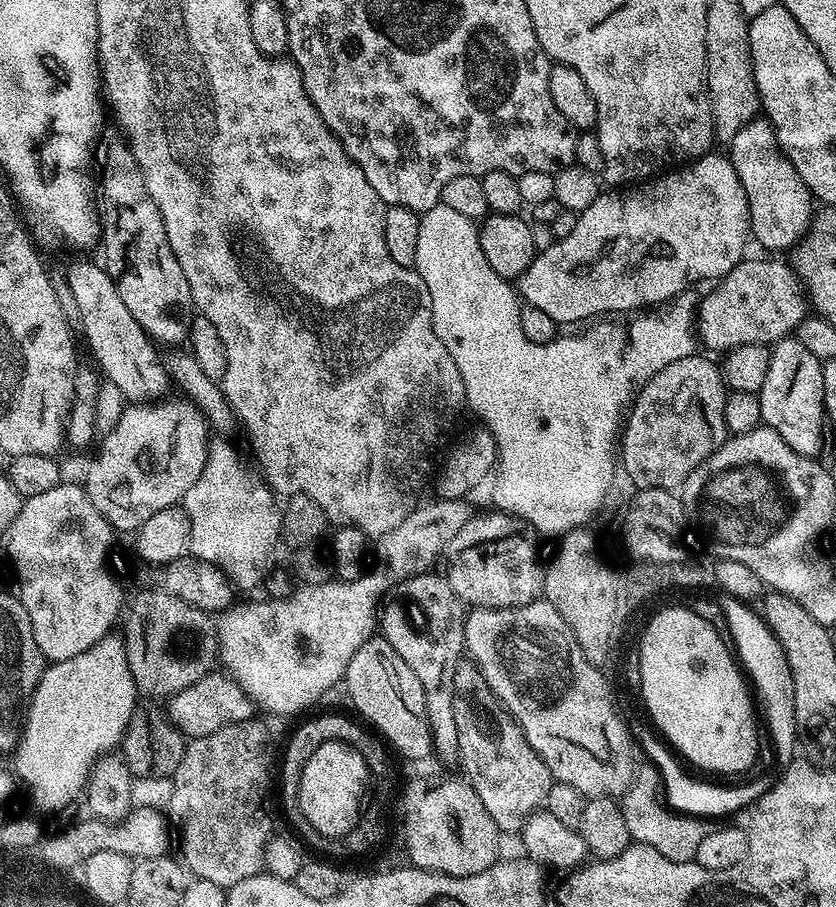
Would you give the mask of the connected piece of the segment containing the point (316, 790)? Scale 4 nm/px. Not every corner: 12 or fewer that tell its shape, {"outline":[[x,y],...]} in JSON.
{"outline":[[328,740],[302,770],[298,806],[318,834],[361,819],[370,775],[358,750]]}

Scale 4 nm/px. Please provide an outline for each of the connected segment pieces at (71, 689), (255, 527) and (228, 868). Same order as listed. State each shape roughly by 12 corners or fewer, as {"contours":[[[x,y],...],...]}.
{"contours":[[[103,636],[49,663],[11,753],[40,812],[85,795],[138,693]],[[216,434],[182,507],[191,555],[259,589],[277,493]],[[260,718],[189,739],[166,809],[179,859],[225,890],[265,871]]]}

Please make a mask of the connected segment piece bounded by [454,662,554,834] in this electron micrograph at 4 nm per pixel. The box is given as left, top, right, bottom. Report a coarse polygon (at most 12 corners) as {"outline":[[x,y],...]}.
{"outline":[[471,662],[454,688],[458,761],[501,834],[552,771]]}

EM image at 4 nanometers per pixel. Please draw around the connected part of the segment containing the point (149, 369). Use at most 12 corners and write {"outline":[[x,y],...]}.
{"outline":[[97,261],[67,265],[103,379],[161,397],[160,352]]}

